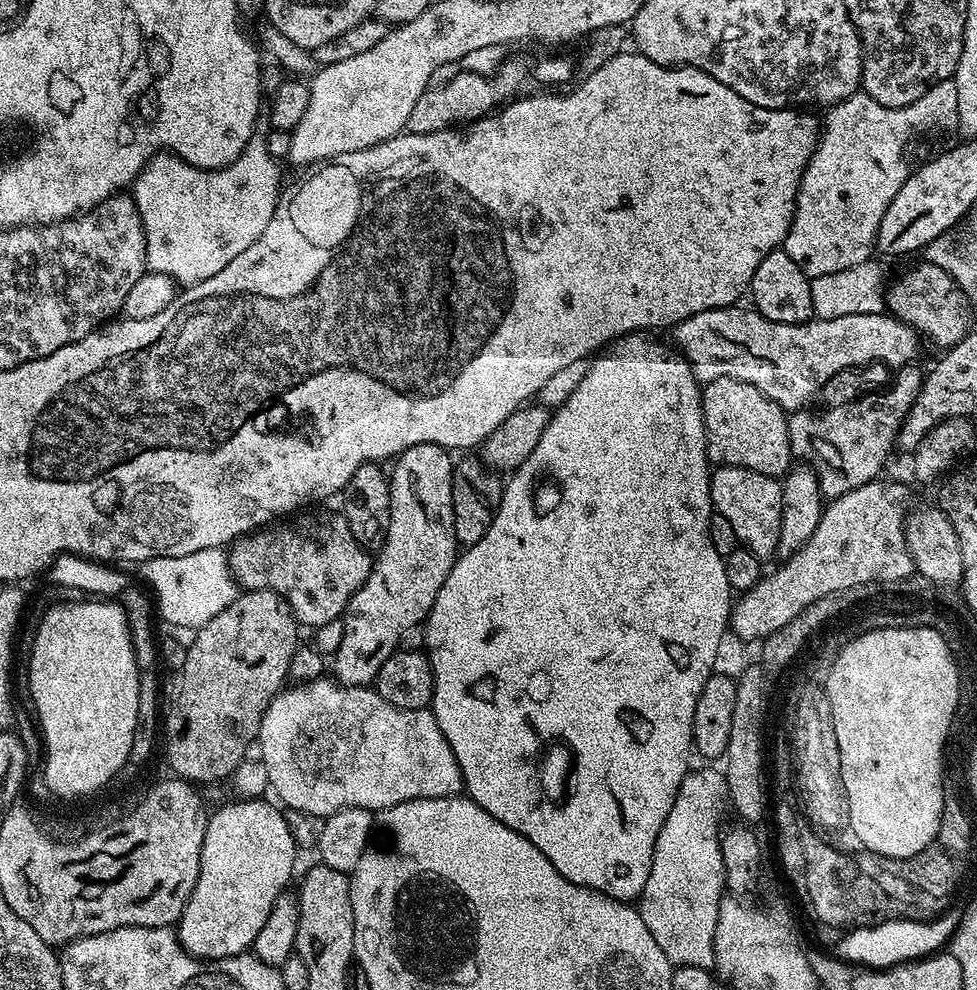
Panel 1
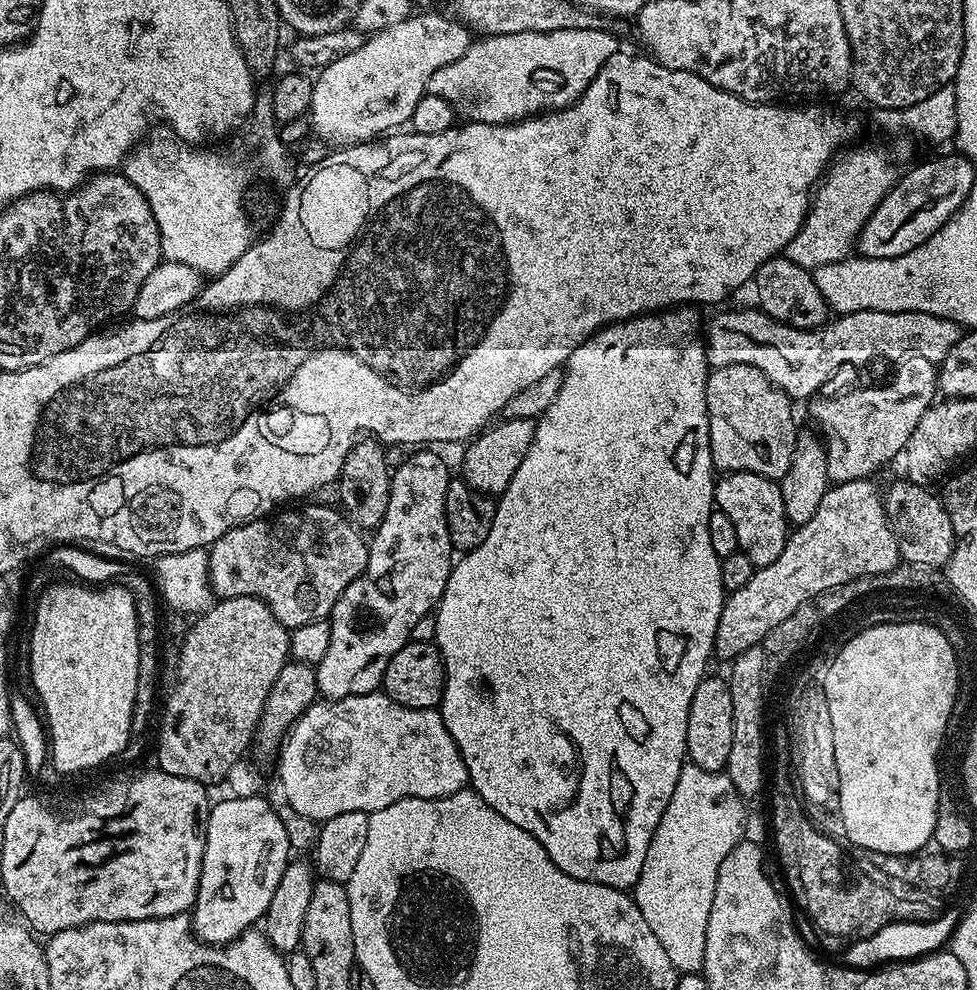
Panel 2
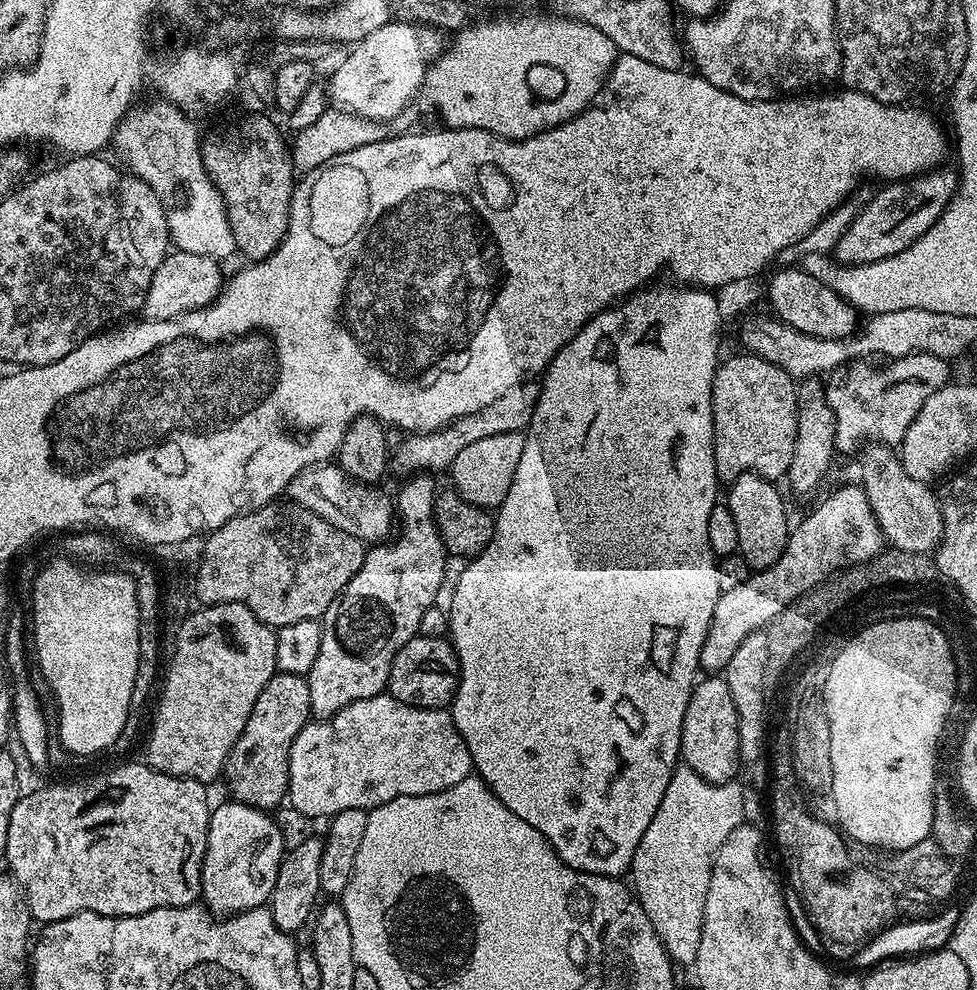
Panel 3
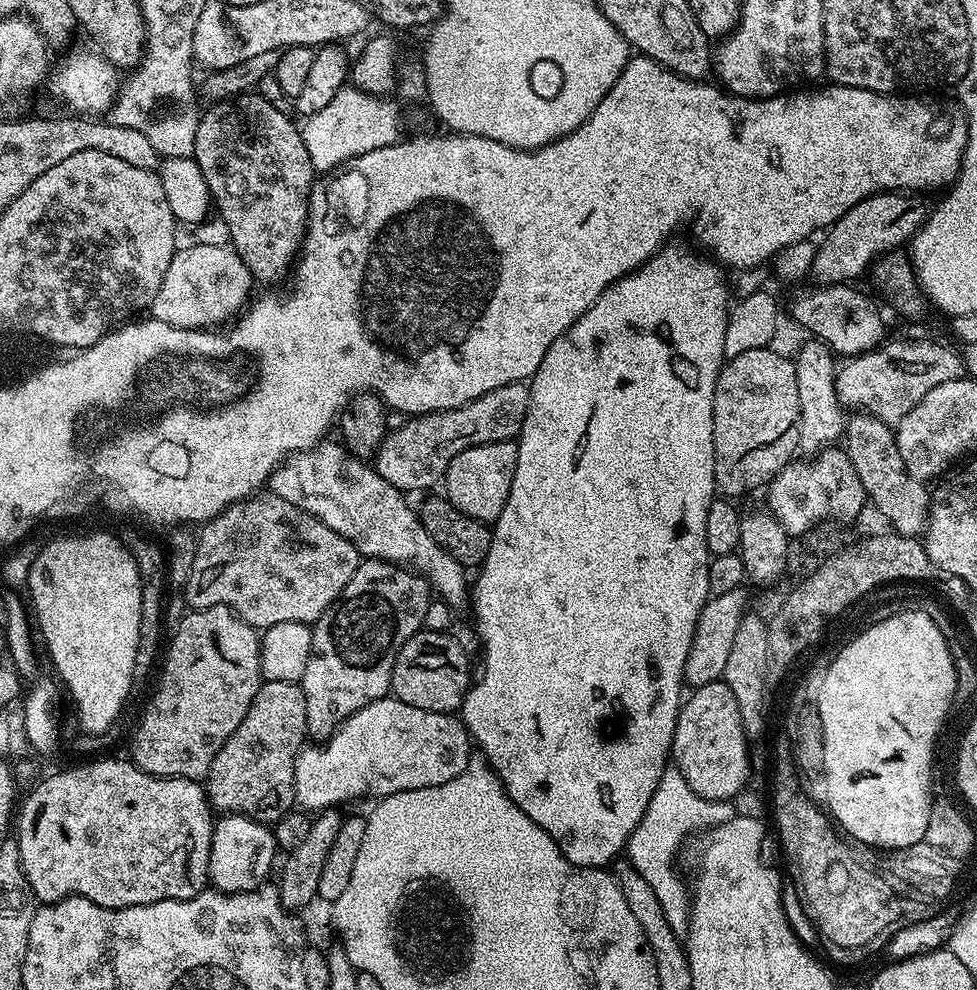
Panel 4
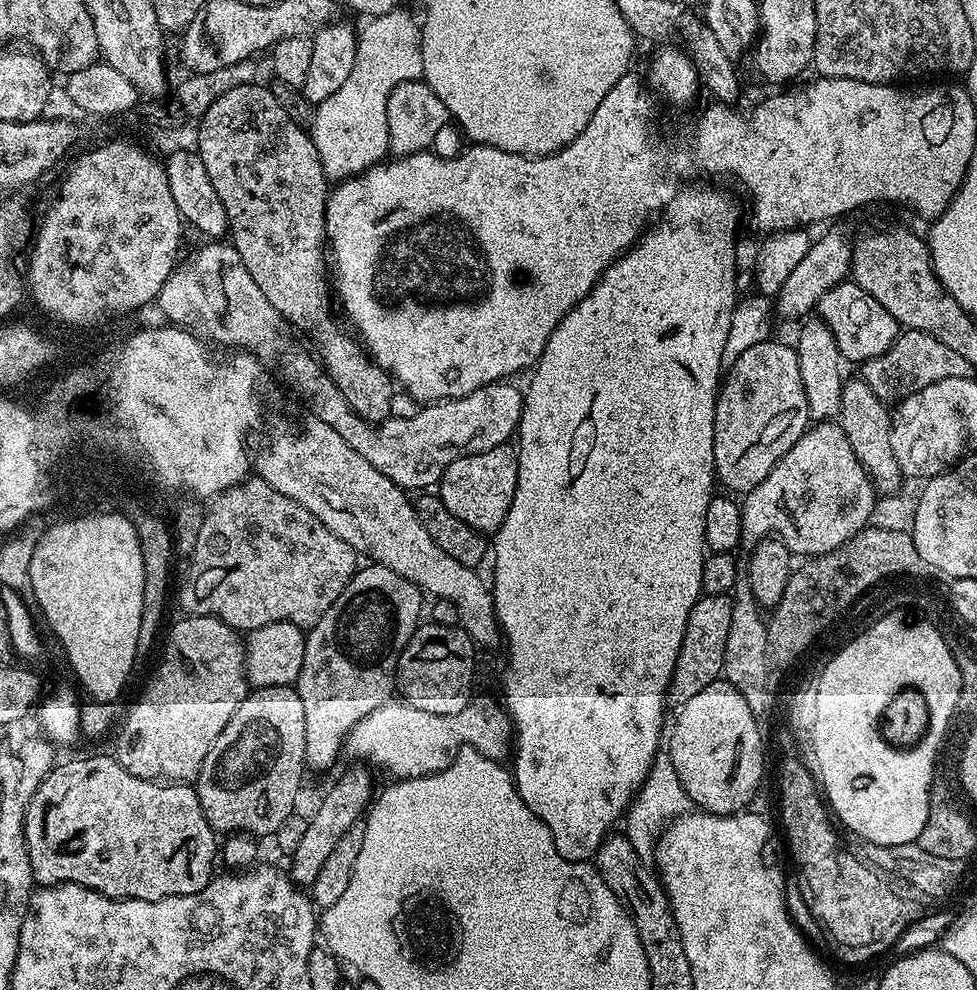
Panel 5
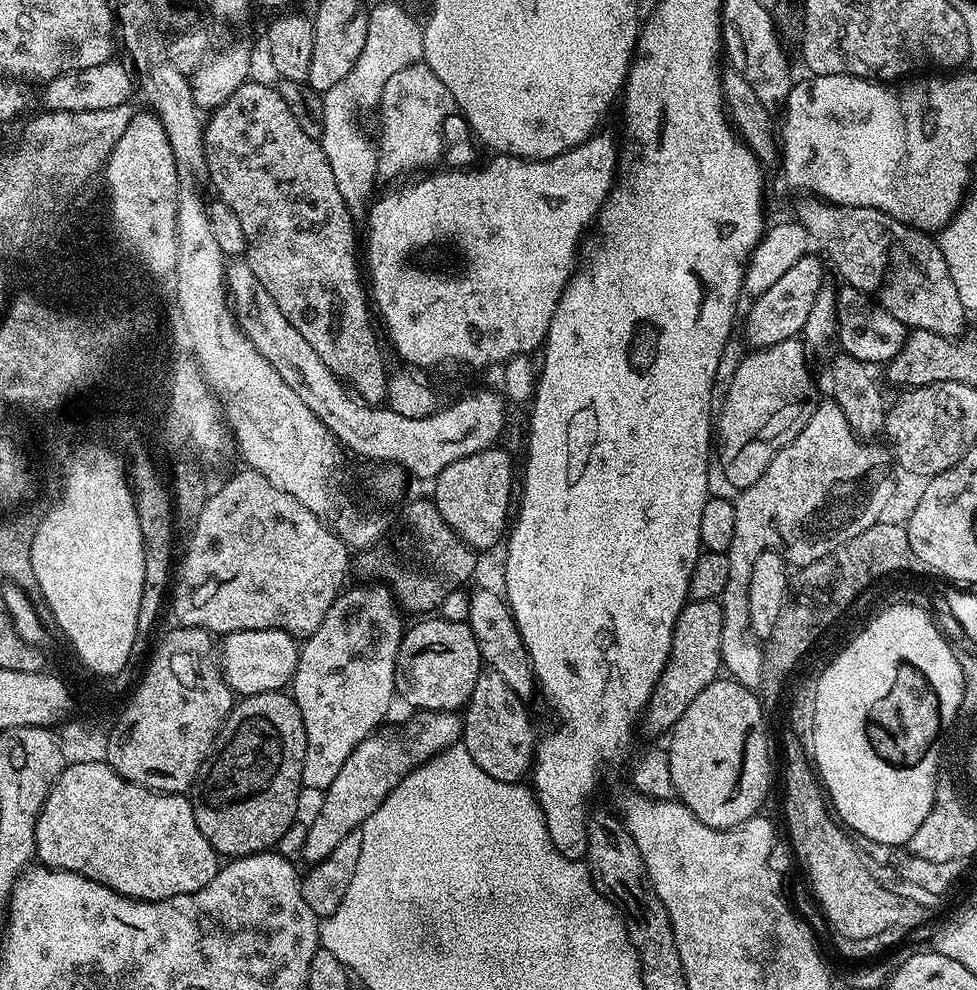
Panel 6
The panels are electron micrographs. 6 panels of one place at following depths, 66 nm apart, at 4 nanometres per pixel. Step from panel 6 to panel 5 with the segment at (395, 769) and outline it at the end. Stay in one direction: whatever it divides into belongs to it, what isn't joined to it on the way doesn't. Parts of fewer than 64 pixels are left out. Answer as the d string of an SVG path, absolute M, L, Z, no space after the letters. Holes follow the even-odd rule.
M364 766L352 767L356 768L342 773L336 785L321 798L316 813L307 817L306 835L302 837L298 850L290 853L290 879L297 886L310 886L314 878L318 878L318 870L322 870L326 857L332 853L334 846L338 846L338 838L342 838L342 834L346 834L346 830L350 830L350 826L354 826L354 822L367 813L374 799L371 776L373 773Z

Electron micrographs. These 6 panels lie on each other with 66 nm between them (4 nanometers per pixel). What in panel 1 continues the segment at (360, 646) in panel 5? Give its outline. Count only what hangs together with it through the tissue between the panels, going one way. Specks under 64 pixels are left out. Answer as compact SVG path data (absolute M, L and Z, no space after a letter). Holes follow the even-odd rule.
M437 444L410 446L395 461L396 469L390 472L390 530L380 551L375 553L374 563L364 585L350 598L344 615L344 631L341 645L331 657L330 668L341 685L363 688L371 685L384 663L400 648L402 634L408 628L423 625L428 611L442 590L442 582L456 564L458 545L454 534L454 510L452 509L452 470L454 460L449 449Z

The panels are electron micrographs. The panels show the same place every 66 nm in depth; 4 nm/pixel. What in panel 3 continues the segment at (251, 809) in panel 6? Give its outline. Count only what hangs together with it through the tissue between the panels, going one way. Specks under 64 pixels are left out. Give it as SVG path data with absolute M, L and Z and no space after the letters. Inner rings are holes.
M277 671L266 682L258 702L254 702L254 710L250 710L246 730L242 730L224 764L222 776L225 781L228 779L233 801L265 810L275 810L285 803L290 750L294 738L309 724L311 711L310 686L303 675Z

